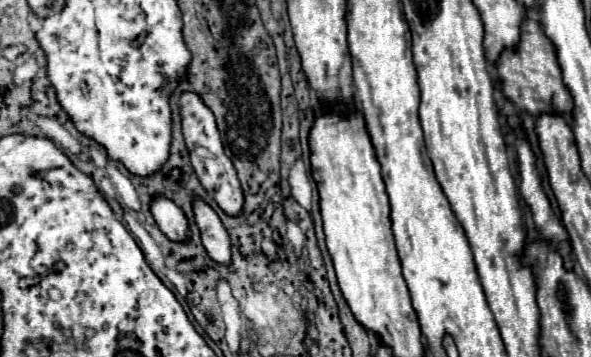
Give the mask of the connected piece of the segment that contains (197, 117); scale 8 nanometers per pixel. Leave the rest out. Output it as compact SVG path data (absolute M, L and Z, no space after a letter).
M182 91L180 95L180 115L182 115L182 135L186 141L186 149L190 153L190 163L202 183L202 187L214 195L216 203L228 213L236 215L242 209L242 187L236 177L236 169L232 161L226 157L222 149L222 139L214 121L214 113L208 109L208 105L198 97L194 91Z

